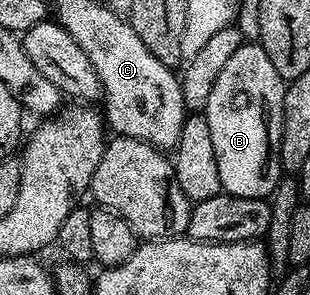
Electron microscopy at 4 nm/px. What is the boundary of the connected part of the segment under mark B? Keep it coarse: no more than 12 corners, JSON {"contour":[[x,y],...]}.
{"contour":[[259,42],[226,61],[208,118],[221,188],[282,178],[286,80]]}

